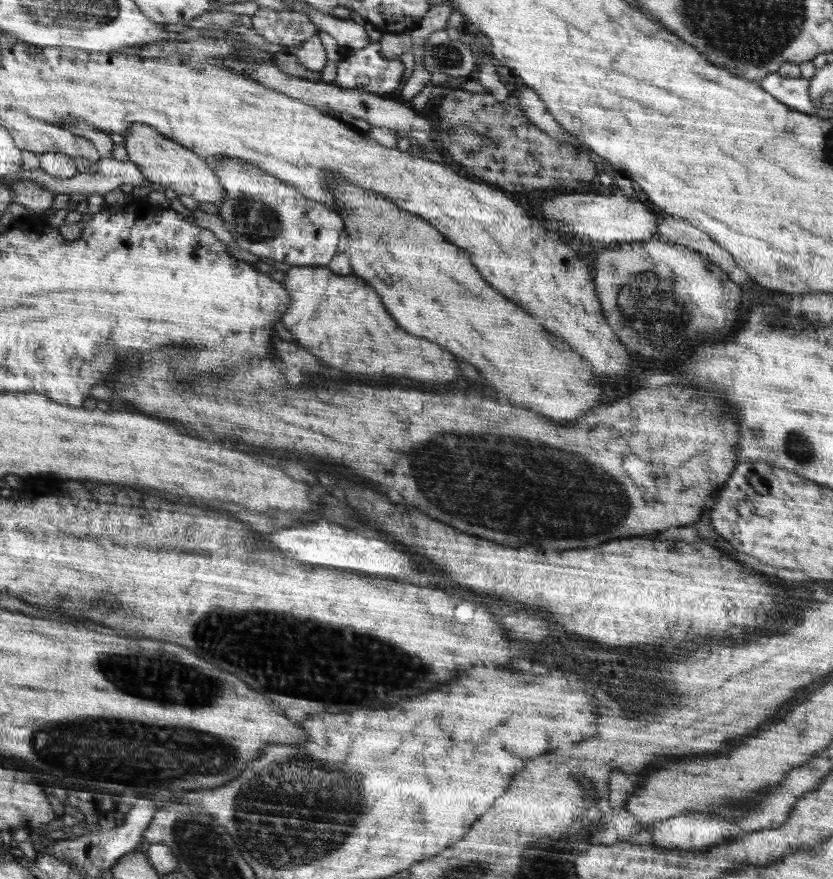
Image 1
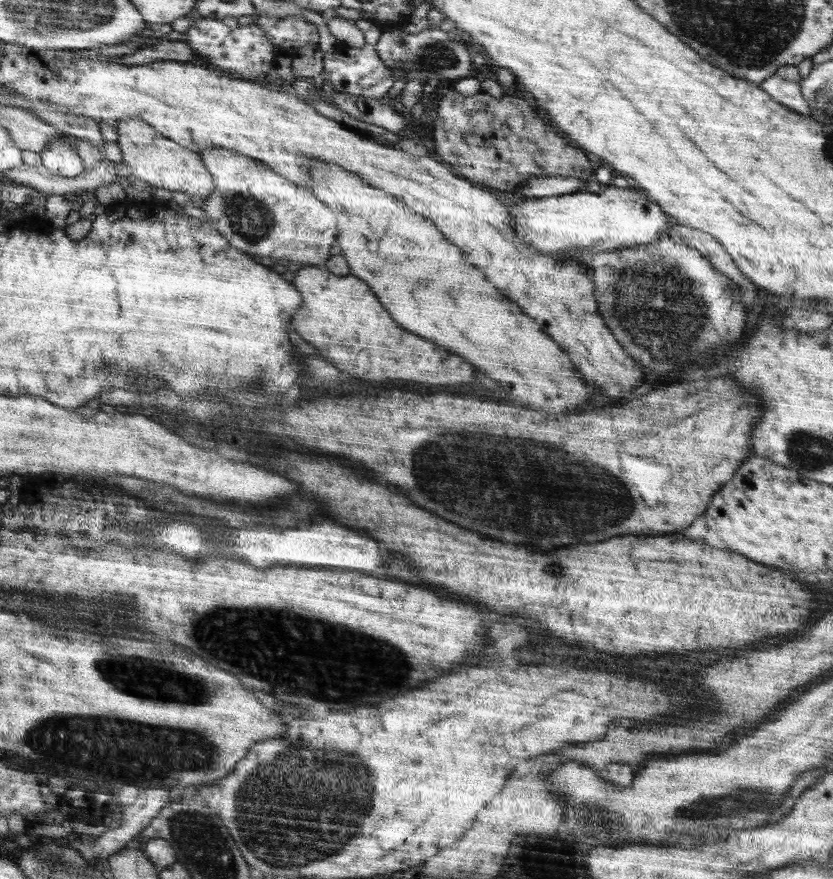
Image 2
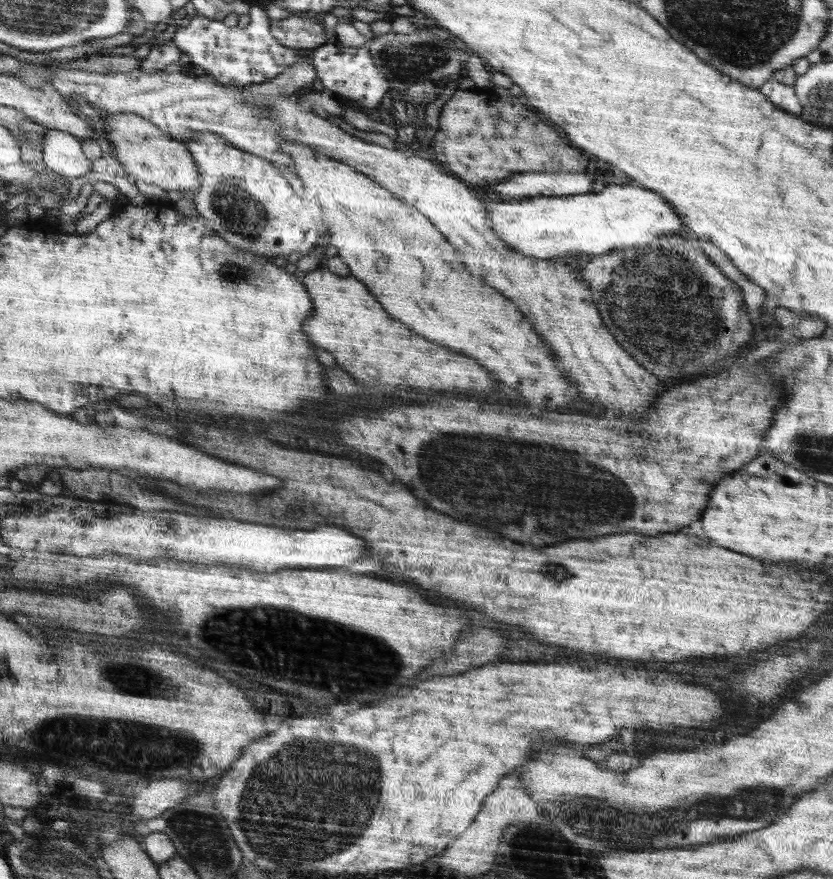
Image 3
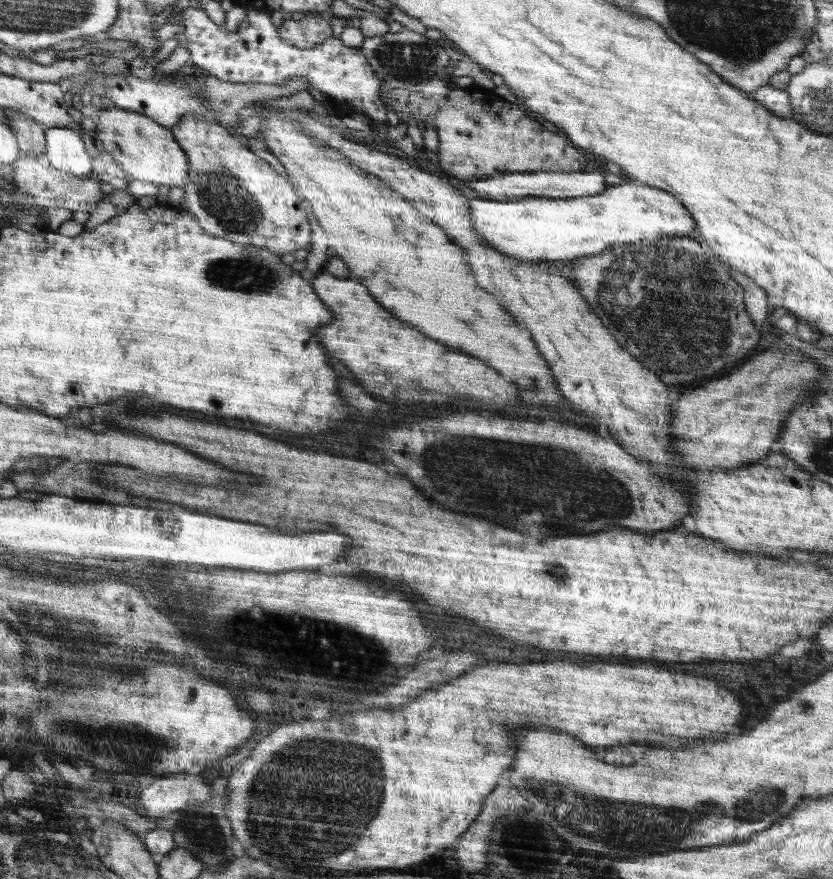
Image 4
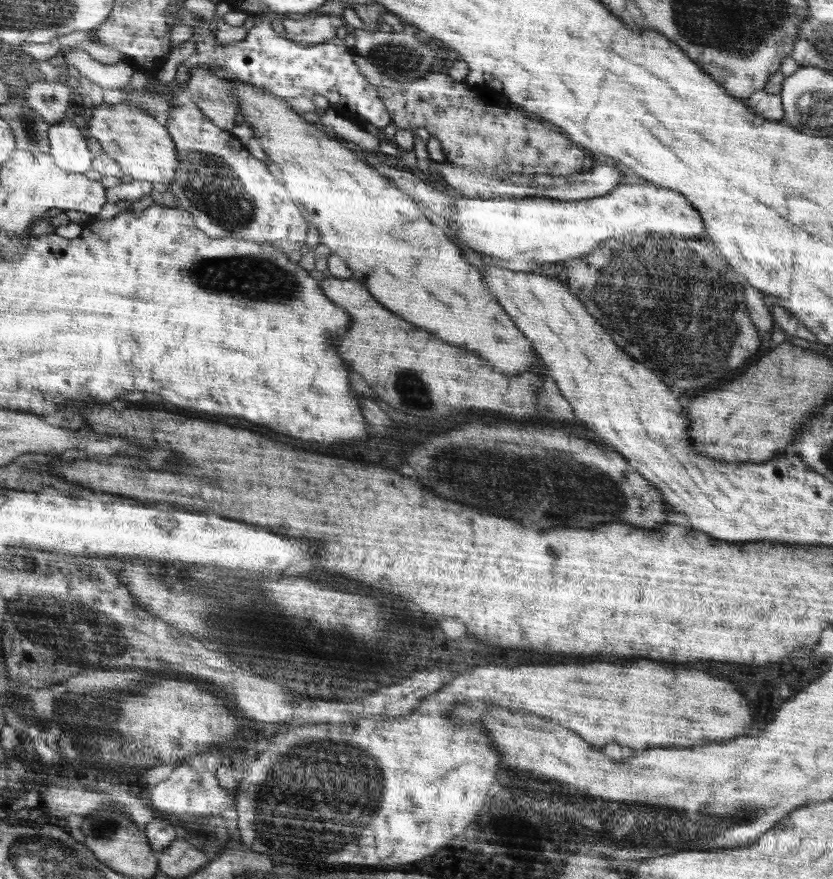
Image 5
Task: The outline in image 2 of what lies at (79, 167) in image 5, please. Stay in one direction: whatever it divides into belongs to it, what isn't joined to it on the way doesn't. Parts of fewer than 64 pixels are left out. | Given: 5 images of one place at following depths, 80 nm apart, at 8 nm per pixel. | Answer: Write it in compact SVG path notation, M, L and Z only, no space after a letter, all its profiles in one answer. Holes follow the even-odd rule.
M54 139L40 156L41 164L58 176L72 178L84 172L82 157L66 139Z

